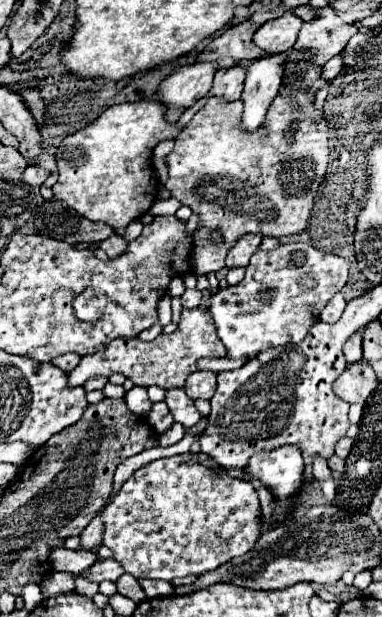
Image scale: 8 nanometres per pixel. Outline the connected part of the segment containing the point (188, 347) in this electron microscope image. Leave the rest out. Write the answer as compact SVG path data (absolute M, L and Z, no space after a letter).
M207 307L197 309L183 309L179 329L171 335L159 335L155 341L141 341L141 339L117 339L105 351L85 355L77 369L69 373L71 385L83 385L89 377L103 375L109 377L113 373L123 373L135 385L149 387L157 385L161 389L183 387L189 373L197 371L197 361L203 357L223 357L225 345L217 337L217 327L213 325L213 317L209 317Z

